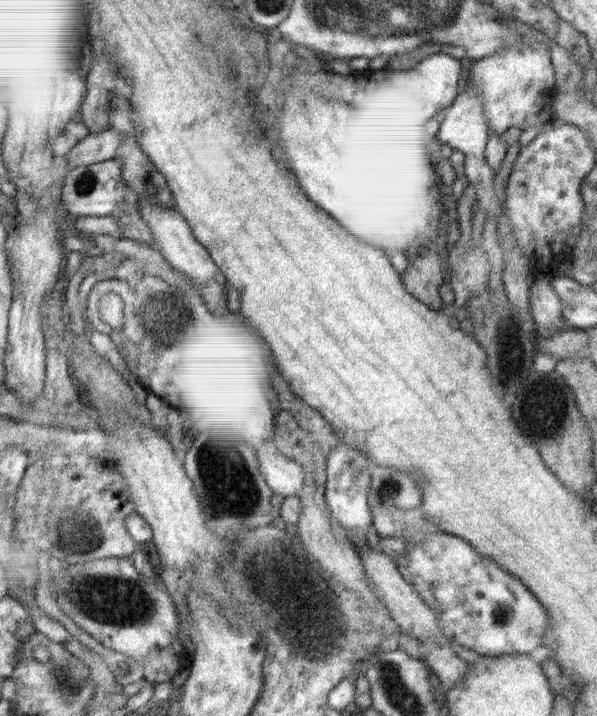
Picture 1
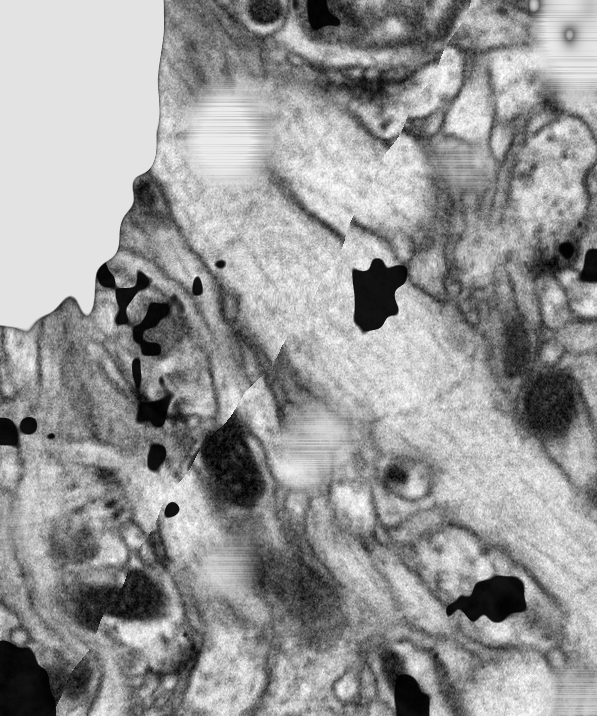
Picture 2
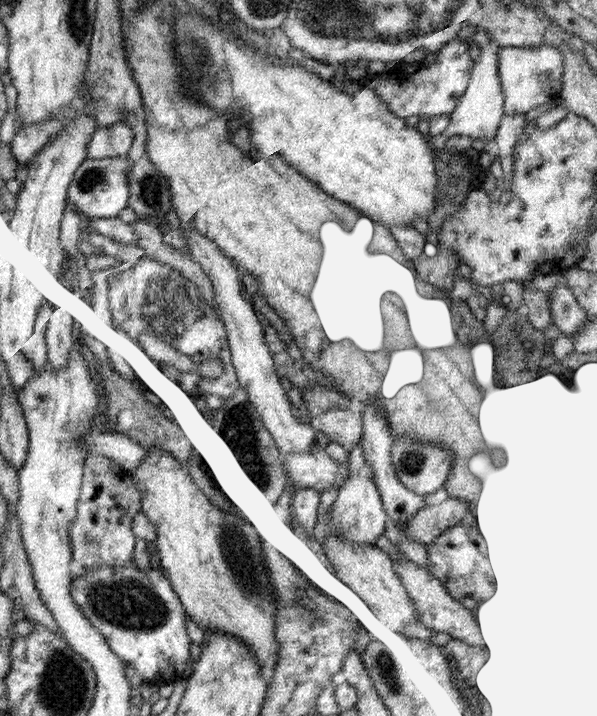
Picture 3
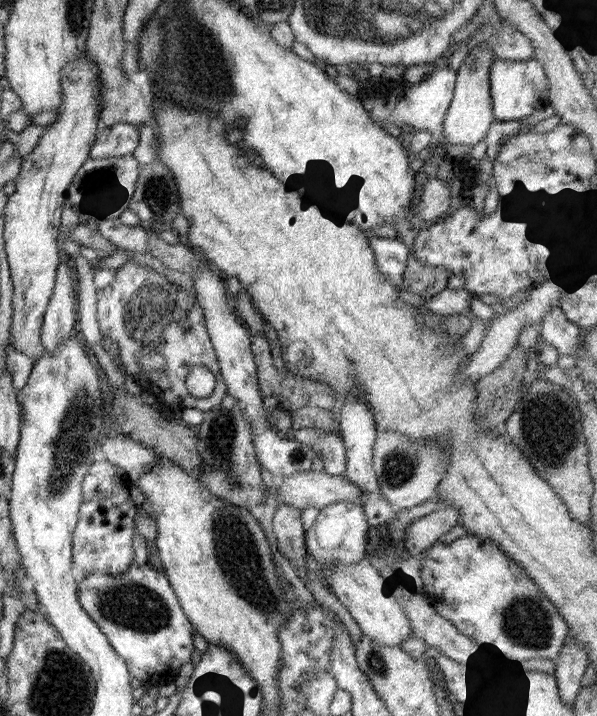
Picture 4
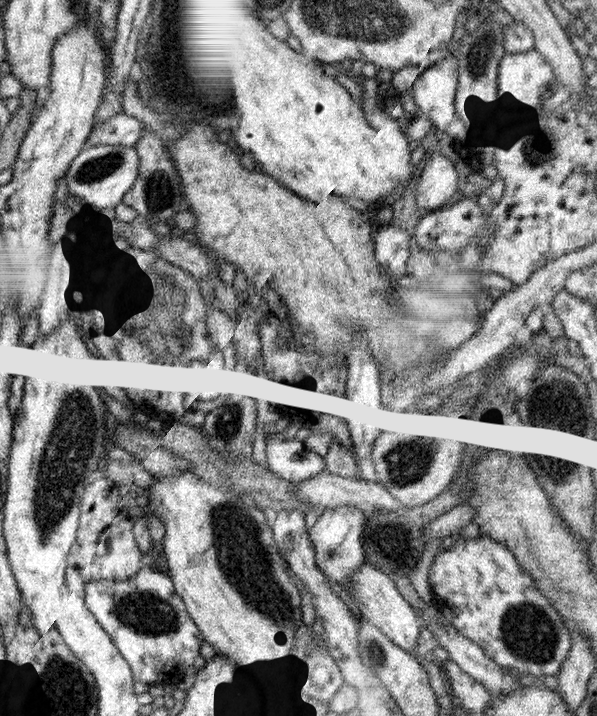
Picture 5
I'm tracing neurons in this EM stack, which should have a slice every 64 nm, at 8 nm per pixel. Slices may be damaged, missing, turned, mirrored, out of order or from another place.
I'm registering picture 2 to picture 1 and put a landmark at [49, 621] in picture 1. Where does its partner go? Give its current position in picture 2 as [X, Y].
[44, 630]

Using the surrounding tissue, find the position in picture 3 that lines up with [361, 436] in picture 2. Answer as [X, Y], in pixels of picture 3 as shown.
[373, 430]

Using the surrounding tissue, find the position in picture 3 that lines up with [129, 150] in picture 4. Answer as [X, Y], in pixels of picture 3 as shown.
[128, 150]

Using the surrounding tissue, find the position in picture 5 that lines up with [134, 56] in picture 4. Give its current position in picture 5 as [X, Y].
[131, 47]

